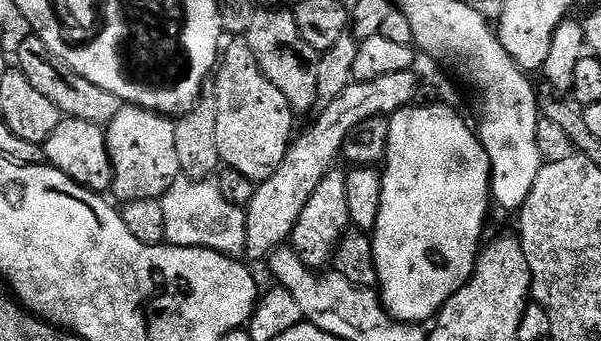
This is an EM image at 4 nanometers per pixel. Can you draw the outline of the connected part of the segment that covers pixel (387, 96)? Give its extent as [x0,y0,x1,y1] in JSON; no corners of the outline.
[246,71,421,261]

